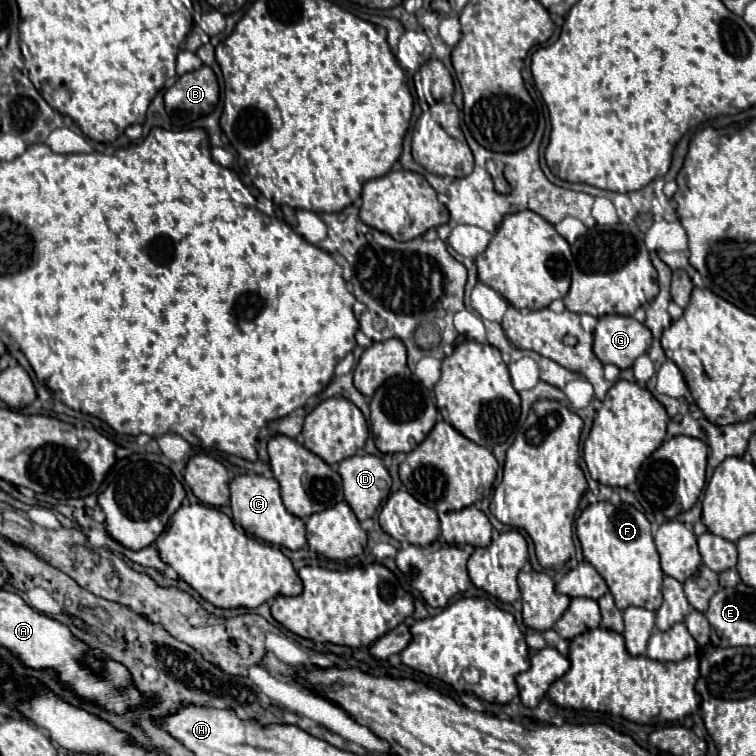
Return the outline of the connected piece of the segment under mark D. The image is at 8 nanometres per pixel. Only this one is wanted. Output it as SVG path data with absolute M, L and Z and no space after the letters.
M371 454L351 456L339 464L345 502L351 506L359 522L371 518L379 504L389 496L391 476L383 460Z

